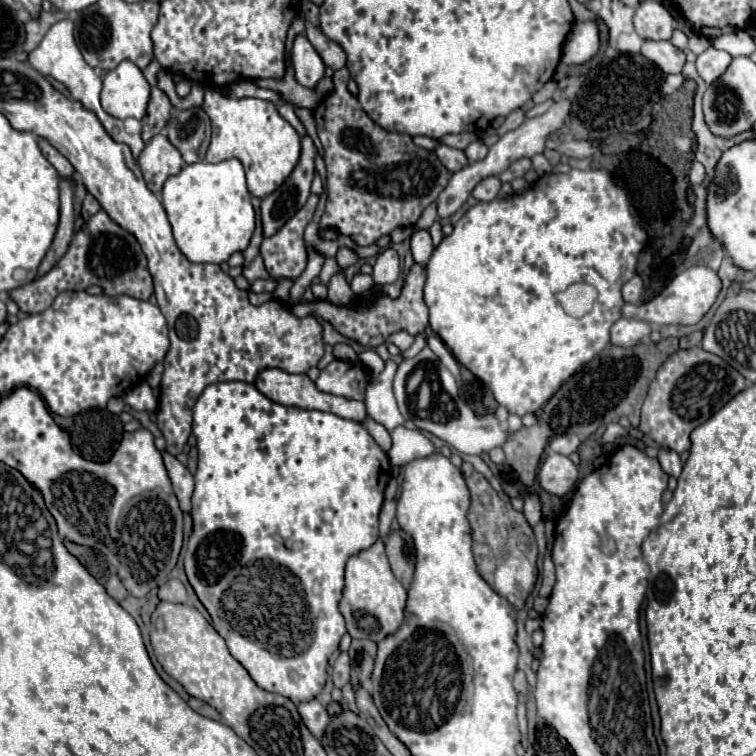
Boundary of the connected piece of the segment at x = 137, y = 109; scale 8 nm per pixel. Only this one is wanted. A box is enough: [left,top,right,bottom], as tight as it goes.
[100,61,150,119]

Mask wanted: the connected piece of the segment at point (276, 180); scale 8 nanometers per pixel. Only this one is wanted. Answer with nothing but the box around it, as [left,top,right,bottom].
[204,87,300,197]

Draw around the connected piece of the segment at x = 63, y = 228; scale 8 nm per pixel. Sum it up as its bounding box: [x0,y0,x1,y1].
[38,179,74,275]

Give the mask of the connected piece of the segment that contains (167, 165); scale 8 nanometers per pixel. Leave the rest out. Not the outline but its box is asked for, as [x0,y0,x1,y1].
[138,135,184,193]

